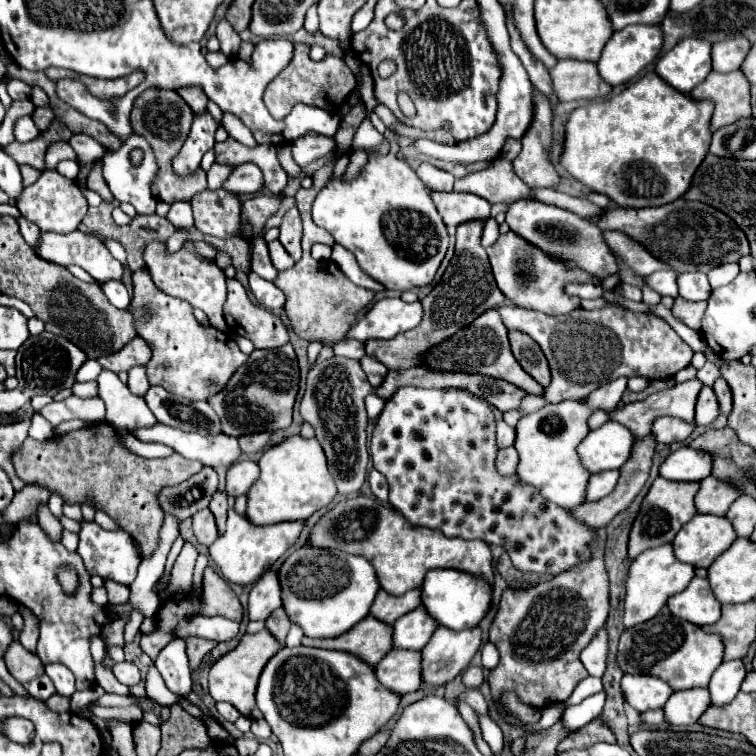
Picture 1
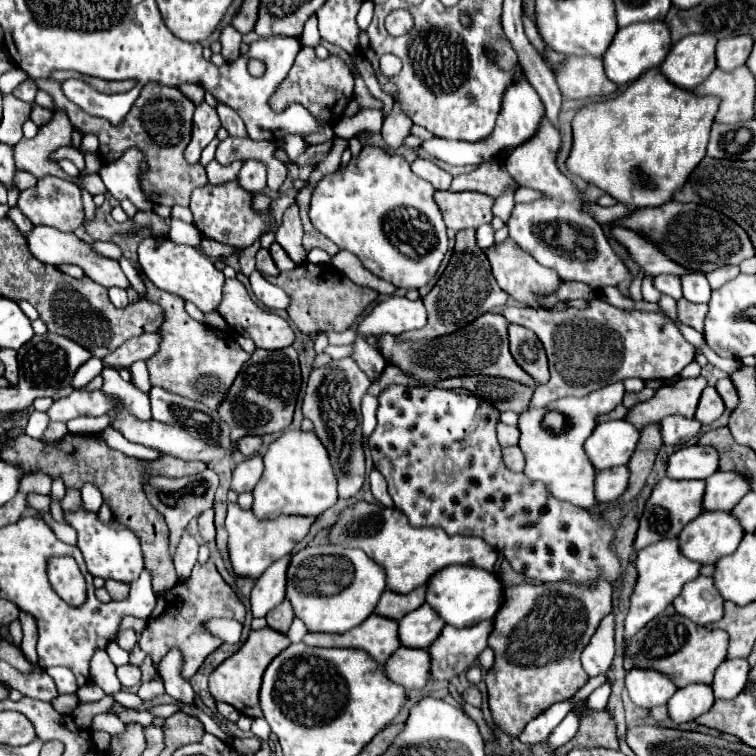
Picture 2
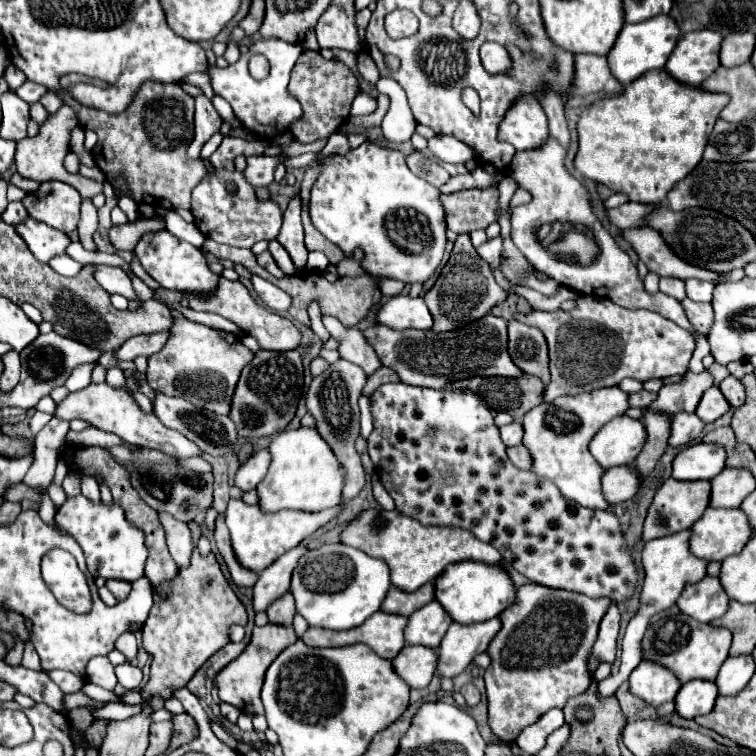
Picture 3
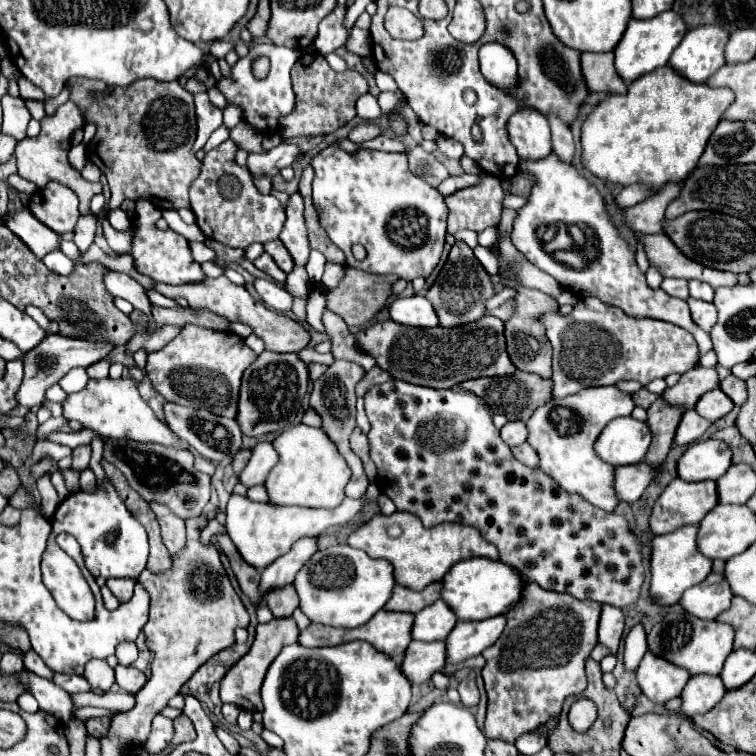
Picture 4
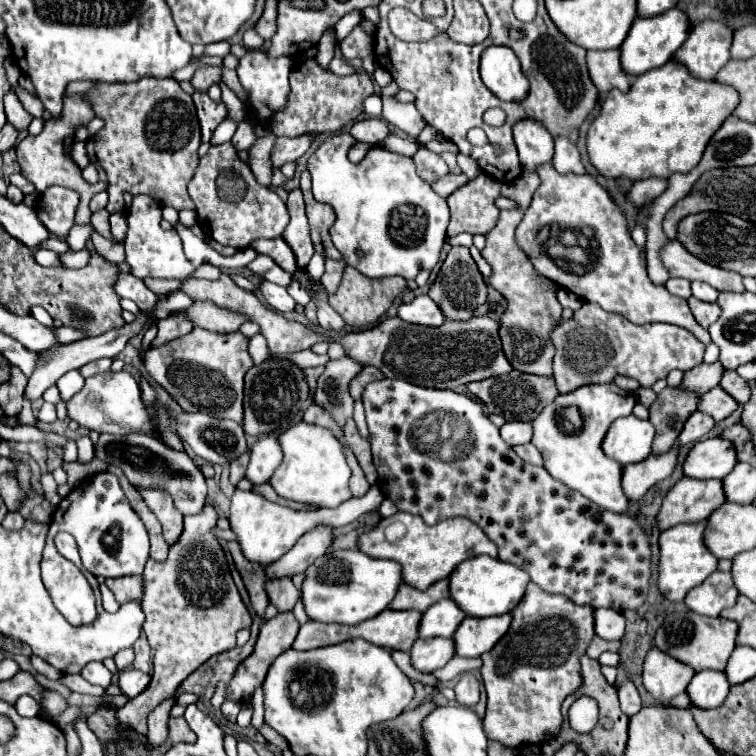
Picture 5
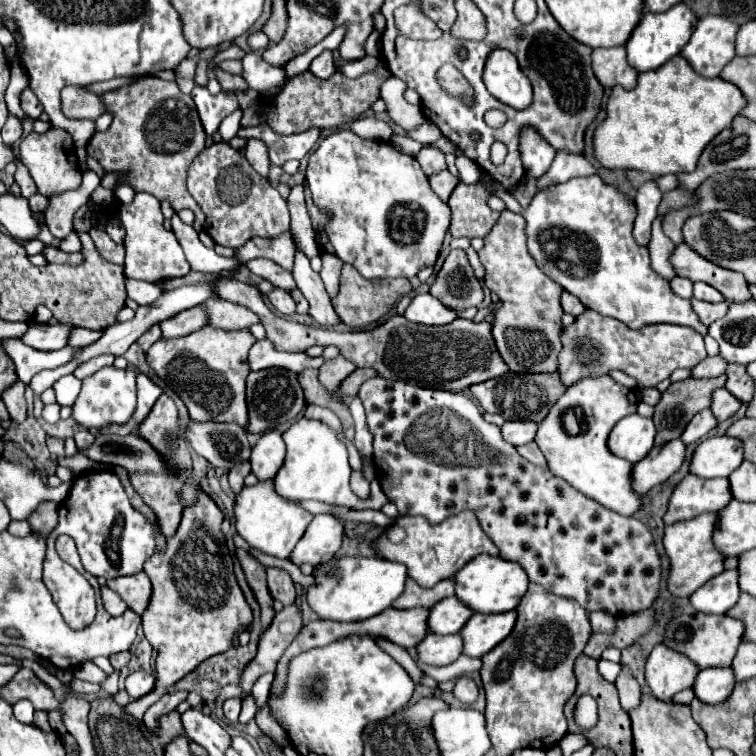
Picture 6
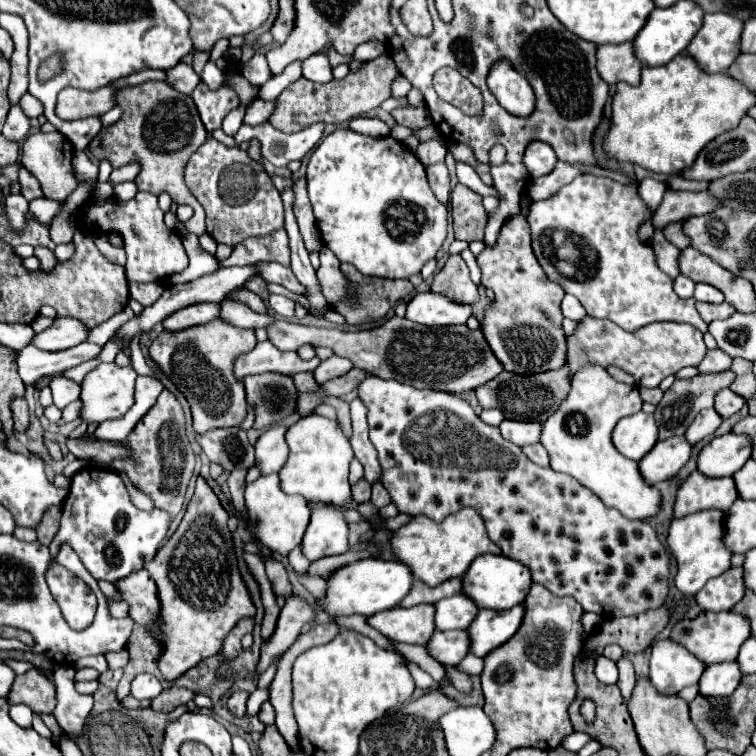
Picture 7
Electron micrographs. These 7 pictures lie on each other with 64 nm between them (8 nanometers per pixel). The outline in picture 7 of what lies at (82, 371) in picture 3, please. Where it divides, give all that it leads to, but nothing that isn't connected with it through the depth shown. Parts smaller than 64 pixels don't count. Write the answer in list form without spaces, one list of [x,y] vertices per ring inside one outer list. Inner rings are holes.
[[[58,376],[52,380],[52,398],[60,410],[64,410],[70,402],[78,400],[78,396],[80,396],[80,384]]]

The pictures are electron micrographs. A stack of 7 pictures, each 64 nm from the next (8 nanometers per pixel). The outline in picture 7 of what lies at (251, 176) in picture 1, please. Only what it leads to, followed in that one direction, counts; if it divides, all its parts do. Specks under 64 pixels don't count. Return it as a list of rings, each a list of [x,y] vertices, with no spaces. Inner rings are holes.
[[[264,122],[260,126],[242,124],[233,138],[239,145],[249,141],[251,136],[260,136],[262,158],[280,168],[280,166],[288,166],[292,160],[302,160],[320,142],[324,128],[326,126],[322,122],[316,122],[296,134],[284,134],[276,130],[270,122]]]

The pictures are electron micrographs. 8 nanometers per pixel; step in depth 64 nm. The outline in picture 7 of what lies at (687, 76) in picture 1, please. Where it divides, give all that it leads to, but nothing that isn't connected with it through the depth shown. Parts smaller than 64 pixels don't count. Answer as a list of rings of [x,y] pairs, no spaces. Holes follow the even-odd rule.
[[[706,14],[704,28],[688,46],[688,54],[708,72],[726,72],[740,54],[740,34],[744,24],[730,14]]]

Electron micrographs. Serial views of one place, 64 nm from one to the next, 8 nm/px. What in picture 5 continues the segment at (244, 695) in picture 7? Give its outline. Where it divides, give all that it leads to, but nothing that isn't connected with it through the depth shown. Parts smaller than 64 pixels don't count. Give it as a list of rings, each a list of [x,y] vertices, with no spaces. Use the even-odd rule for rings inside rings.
[[[226,700],[224,704],[222,704],[222,714],[234,724],[236,722],[236,716],[238,716],[238,712],[240,712],[240,702],[234,702],[234,700]]]

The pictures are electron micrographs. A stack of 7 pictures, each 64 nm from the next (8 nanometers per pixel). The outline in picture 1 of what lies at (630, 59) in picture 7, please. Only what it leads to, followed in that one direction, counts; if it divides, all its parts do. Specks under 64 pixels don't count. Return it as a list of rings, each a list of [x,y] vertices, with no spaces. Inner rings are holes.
[[[570,58],[558,60],[550,72],[556,96],[560,96],[562,102],[602,98],[612,92],[612,86],[608,86],[598,74],[596,62],[570,60]]]

